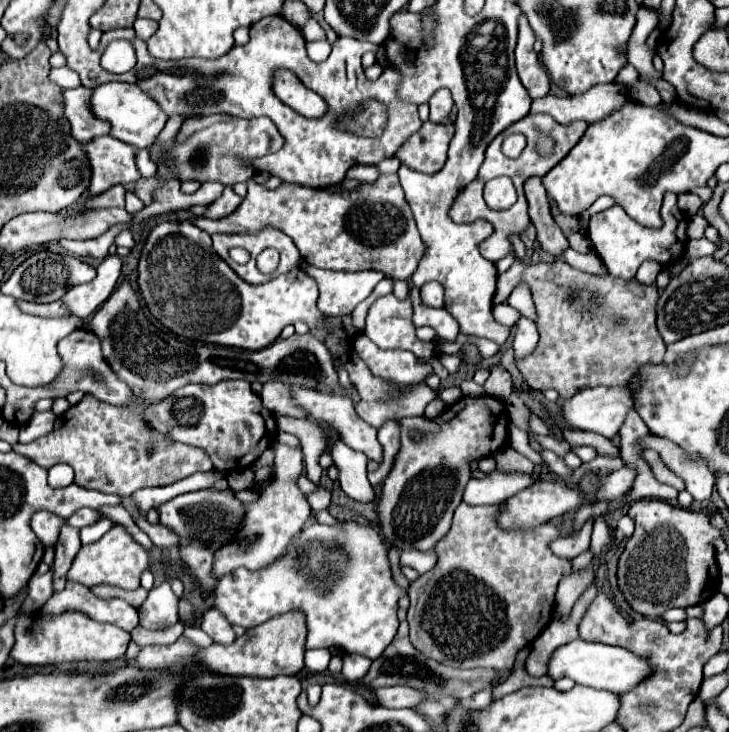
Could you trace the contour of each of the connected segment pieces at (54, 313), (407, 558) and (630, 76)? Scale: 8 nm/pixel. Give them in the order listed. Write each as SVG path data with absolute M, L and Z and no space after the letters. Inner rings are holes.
M18 301L18 305L20 305L20 309L22 309L24 313L42 315L42 317L66 317L66 315L72 315L70 309L68 309L62 301L46 304Z
M430 549L428 553L420 553L420 551L402 551L400 563L414 567L418 573L426 573L426 571L430 571L430 569L436 565L436 551L434 551L434 549Z
M626 65L620 75L616 77L616 83L624 83L624 85L632 85L638 81L638 71L632 65Z

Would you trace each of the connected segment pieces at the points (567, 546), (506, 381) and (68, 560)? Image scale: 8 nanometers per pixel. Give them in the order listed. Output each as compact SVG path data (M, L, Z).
M588 519L582 527L582 531L576 537L558 537L550 543L550 549L554 555L564 557L564 559L574 559L576 555L580 555L582 551L586 551L590 547L590 535L592 535L592 525L594 519Z
M496 365L496 367L490 369L490 376L484 384L484 389L487 395L498 399L506 399L512 393L514 383L512 383L510 373L504 367Z
M68 523L60 531L60 539L56 543L56 559L54 559L54 571L52 571L52 587L54 593L62 591L66 587L66 573L80 549L80 537L78 529L70 527Z

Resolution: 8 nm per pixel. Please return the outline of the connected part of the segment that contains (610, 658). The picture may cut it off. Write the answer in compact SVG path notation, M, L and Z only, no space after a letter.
M576 639L572 643L562 645L556 649L556 653L550 659L548 675L552 679L570 677L580 685L594 687L594 689L606 689L614 693L626 693L628 689L634 689L644 677L652 675L652 667L642 657L632 655L628 649L622 647L610 647L604 643L588 643L584 639Z

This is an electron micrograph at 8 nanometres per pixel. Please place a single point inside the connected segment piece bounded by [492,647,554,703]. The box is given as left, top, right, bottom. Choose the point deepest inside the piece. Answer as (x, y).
(519, 678)

